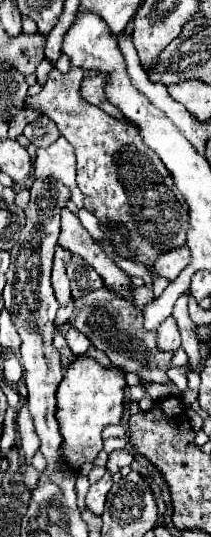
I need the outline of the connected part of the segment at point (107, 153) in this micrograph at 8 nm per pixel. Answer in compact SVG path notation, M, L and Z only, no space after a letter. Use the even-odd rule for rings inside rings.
M56 68L50 70L48 82L36 96L28 96L22 108L38 108L40 114L56 122L60 134L76 150L78 188L84 194L84 206L90 210L102 230L112 236L122 258L128 258L132 250L138 250L136 262L148 266L160 252L186 244L188 230L188 206L184 196L174 188L174 182L162 164L162 160L144 144L136 128L126 120L108 116L100 108L86 104L79 95L84 71L72 68L68 74L60 74ZM116 220L130 230L128 244L122 242L120 232L108 232L104 224Z

